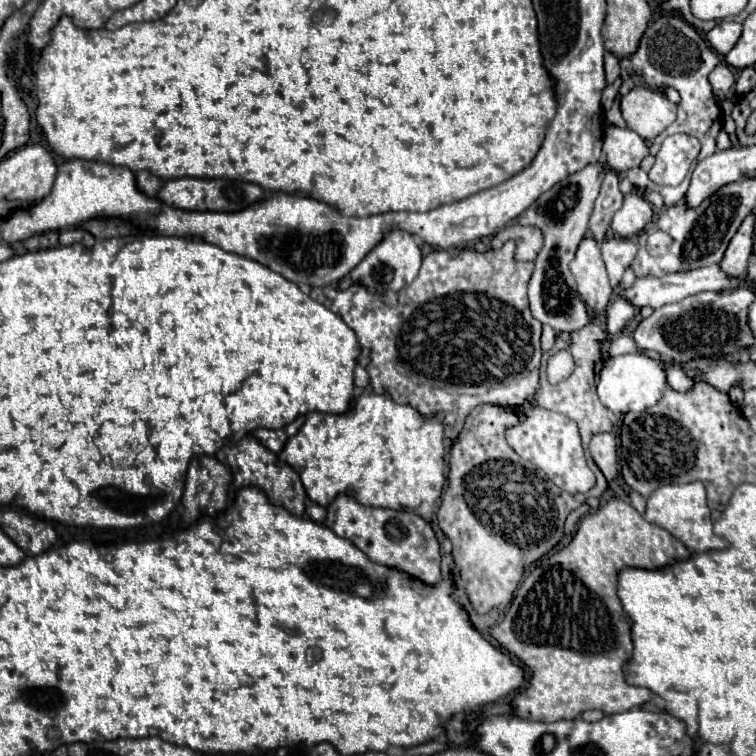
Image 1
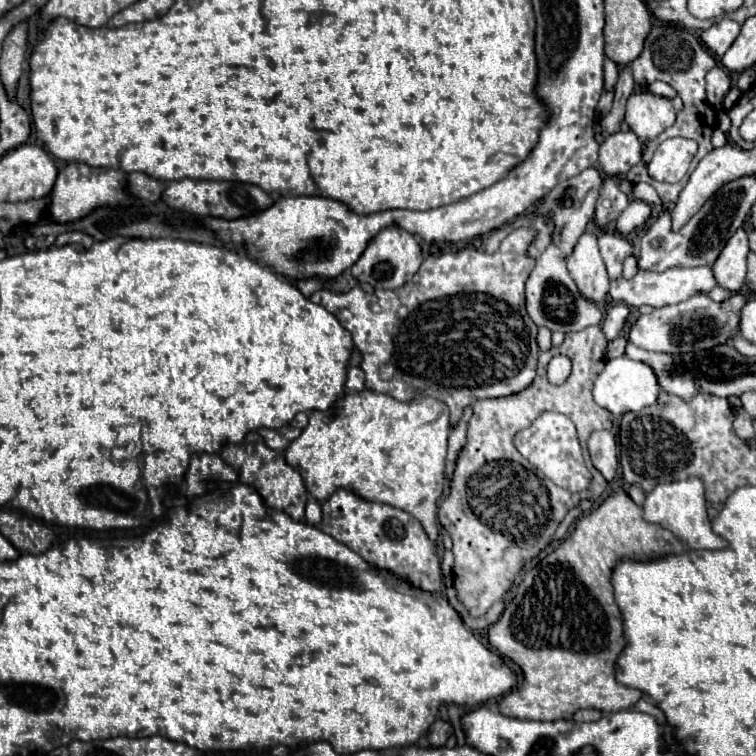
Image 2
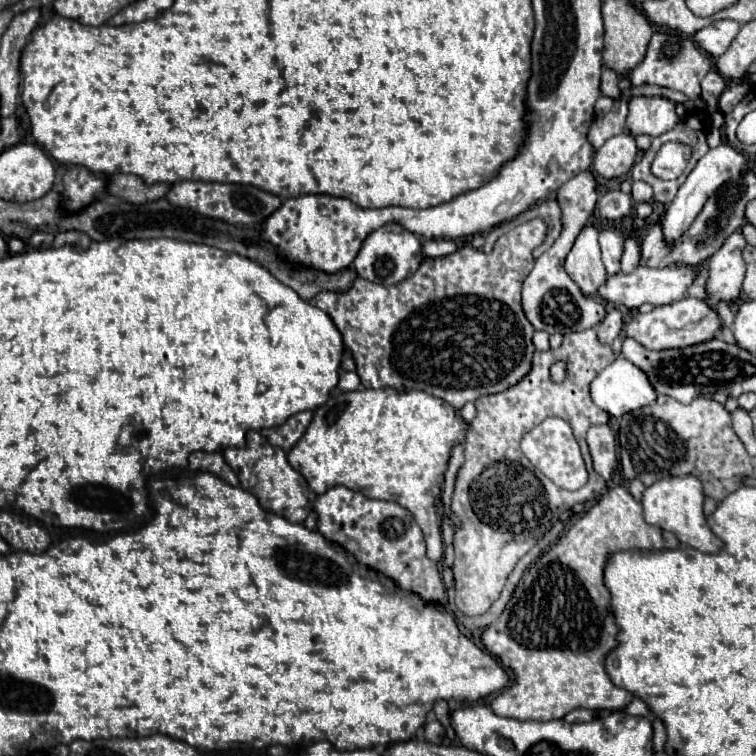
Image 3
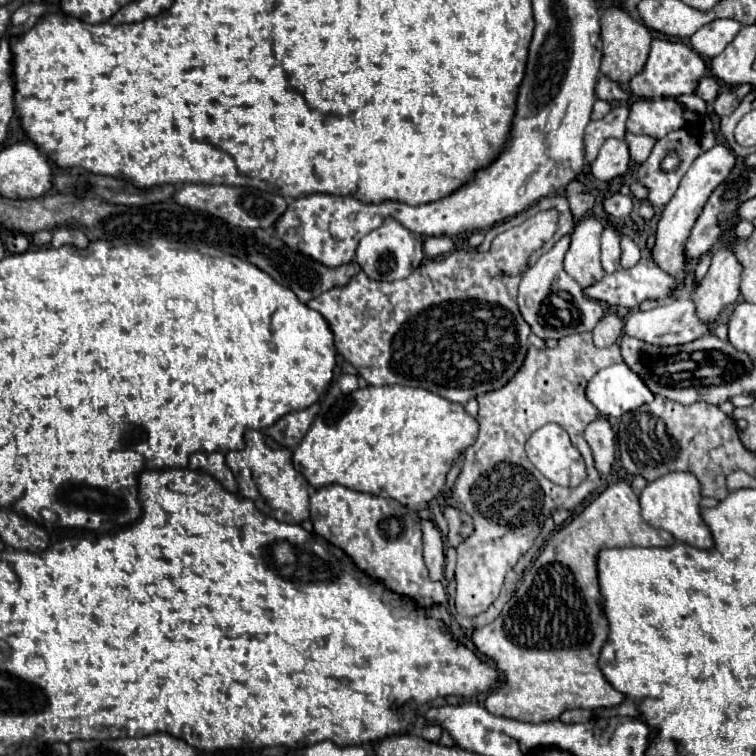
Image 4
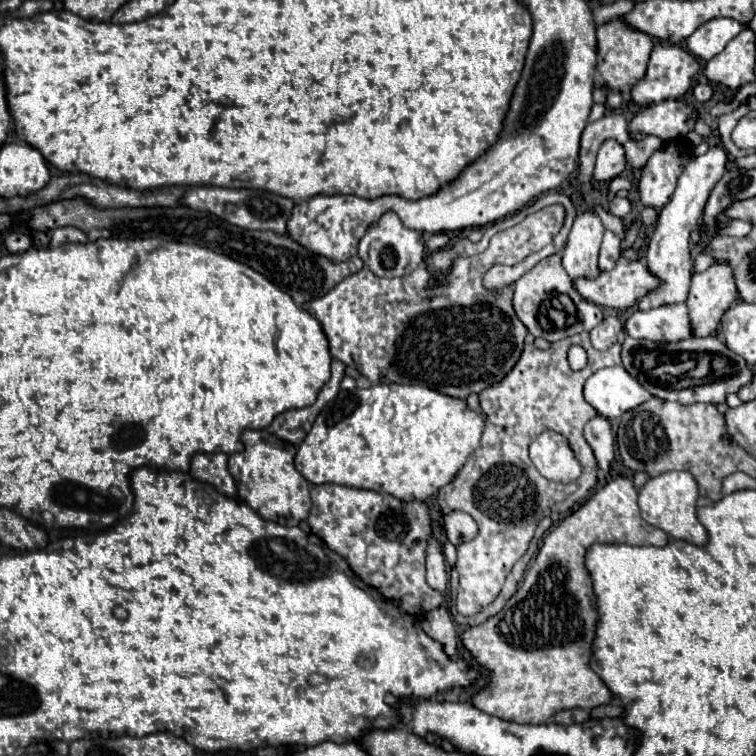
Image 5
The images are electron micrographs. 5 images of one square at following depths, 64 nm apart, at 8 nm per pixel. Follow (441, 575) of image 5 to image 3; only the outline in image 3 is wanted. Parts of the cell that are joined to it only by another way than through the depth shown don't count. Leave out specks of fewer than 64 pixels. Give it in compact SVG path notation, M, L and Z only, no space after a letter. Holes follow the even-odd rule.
M336 388L332 390L328 402L314 412L312 424L308 426L306 434L288 452L288 462L306 478L314 494L324 494L328 488L344 484L352 490L364 492L368 498L398 502L402 508L412 512L414 520L426 534L428 558L440 562L444 556L444 544L440 536L440 518L434 502L440 496L444 484L444 472L448 468L450 450L454 444L464 442L466 434L468 426L464 426L464 420L460 418L458 410L446 400L436 398L432 394L420 390L398 392L396 388L366 388L354 392L342 392Z

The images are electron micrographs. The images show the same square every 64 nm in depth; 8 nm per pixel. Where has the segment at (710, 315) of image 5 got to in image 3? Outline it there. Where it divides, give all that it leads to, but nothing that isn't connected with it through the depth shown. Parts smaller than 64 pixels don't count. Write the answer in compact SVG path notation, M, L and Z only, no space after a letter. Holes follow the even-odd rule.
M732 234L722 244L722 248L708 260L708 282L706 282L706 304L716 310L720 300L734 302L740 296L742 280L746 274L746 264L742 250L746 246L744 236Z

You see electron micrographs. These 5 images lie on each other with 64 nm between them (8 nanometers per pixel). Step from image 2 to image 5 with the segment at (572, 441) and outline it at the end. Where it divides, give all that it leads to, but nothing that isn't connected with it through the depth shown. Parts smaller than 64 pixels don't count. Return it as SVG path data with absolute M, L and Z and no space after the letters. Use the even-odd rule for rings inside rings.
M542 432L530 444L530 458L548 480L574 482L580 476L580 464L568 446L568 440L558 432Z

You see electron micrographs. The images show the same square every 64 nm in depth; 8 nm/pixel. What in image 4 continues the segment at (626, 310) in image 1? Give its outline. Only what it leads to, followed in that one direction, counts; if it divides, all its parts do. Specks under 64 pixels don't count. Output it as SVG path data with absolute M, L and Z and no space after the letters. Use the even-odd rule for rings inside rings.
M606 314L598 324L596 328L592 330L592 336L594 336L594 344L598 348L606 348L606 346L612 346L618 336L622 334L622 328L624 328L624 322L616 316L616 314Z

